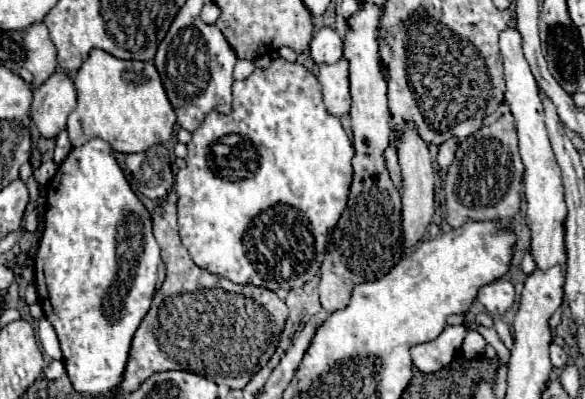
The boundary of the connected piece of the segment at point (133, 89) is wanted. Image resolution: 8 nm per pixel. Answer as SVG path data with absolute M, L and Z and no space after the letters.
M92 49L74 77L78 105L68 117L68 133L76 145L100 137L118 153L140 153L148 147L168 143L176 113L166 97L162 79L152 61L122 61L106 51Z

